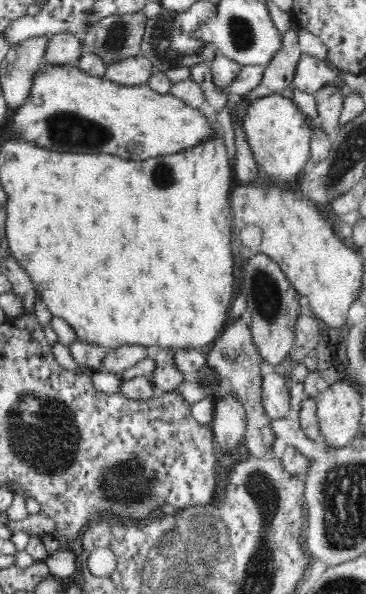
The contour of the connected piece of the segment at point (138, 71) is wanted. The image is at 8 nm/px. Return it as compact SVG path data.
M138 54L107 64L103 77L119 85L135 86L147 84L153 72L152 63Z

